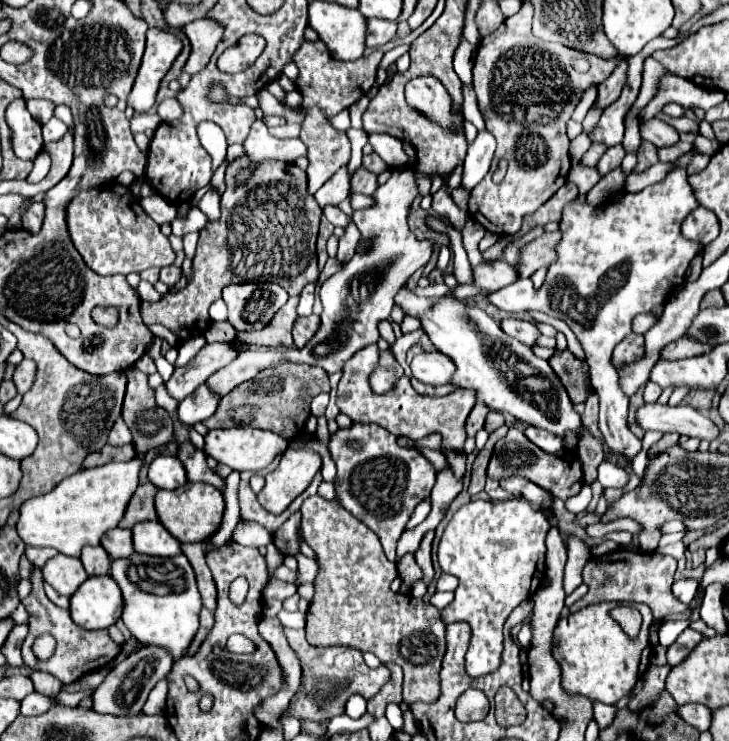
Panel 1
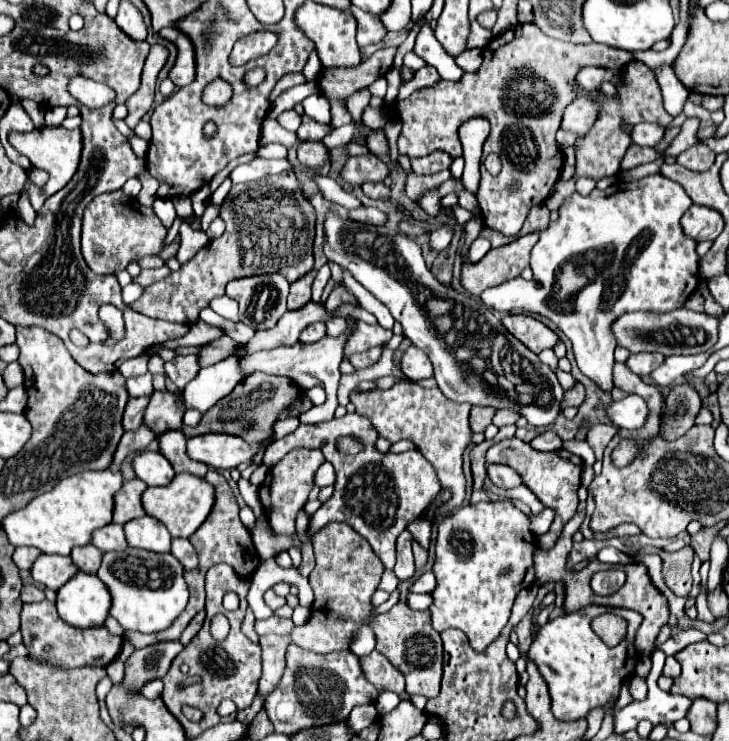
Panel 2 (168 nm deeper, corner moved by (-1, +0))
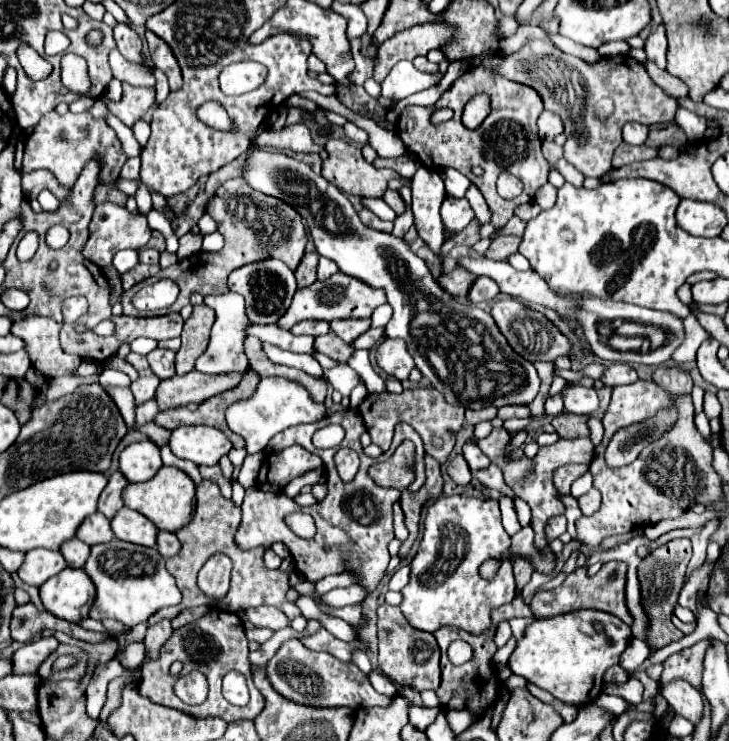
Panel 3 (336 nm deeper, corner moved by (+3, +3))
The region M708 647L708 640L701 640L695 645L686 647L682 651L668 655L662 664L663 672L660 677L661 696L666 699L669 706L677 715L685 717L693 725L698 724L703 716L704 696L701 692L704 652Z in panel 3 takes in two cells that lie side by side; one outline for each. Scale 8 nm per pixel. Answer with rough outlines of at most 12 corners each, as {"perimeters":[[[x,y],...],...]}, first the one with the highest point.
{"perimeters":[[[708,640],[668,655],[660,682],[702,688]],[[683,679],[660,682],[661,696],[693,725],[703,716],[701,690]]]}

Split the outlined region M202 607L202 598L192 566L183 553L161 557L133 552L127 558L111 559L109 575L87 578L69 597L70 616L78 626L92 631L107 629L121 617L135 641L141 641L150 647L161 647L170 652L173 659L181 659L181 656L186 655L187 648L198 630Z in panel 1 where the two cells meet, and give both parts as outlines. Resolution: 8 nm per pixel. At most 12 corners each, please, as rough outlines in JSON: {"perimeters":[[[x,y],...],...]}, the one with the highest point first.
{"perimeters":[[[186,556],[111,559],[135,641],[185,656],[203,607]],[[109,575],[87,578],[69,597],[72,621],[110,628],[122,591]]]}

